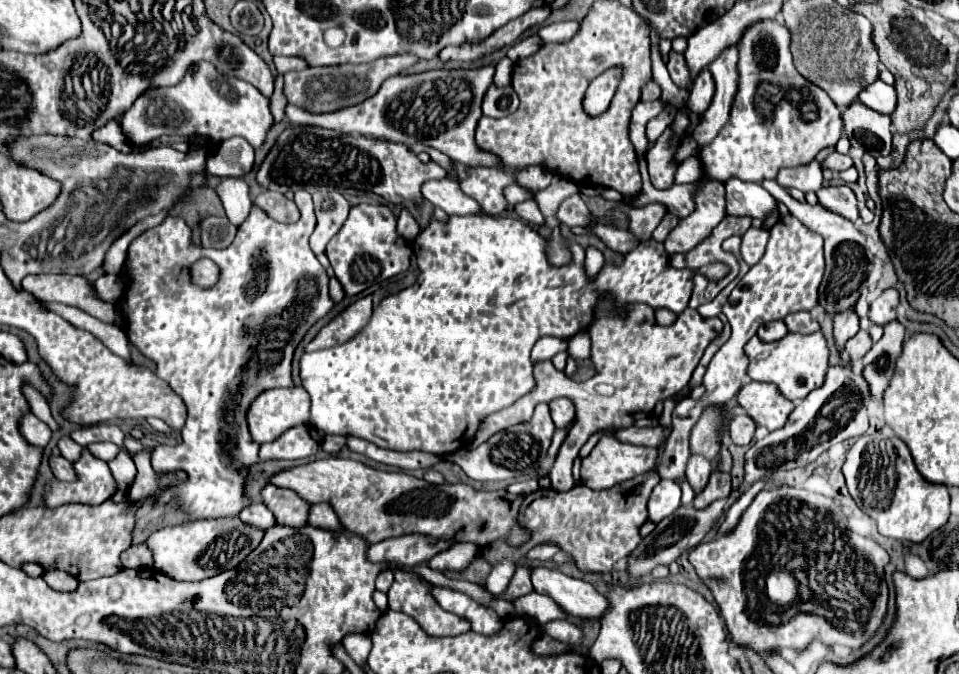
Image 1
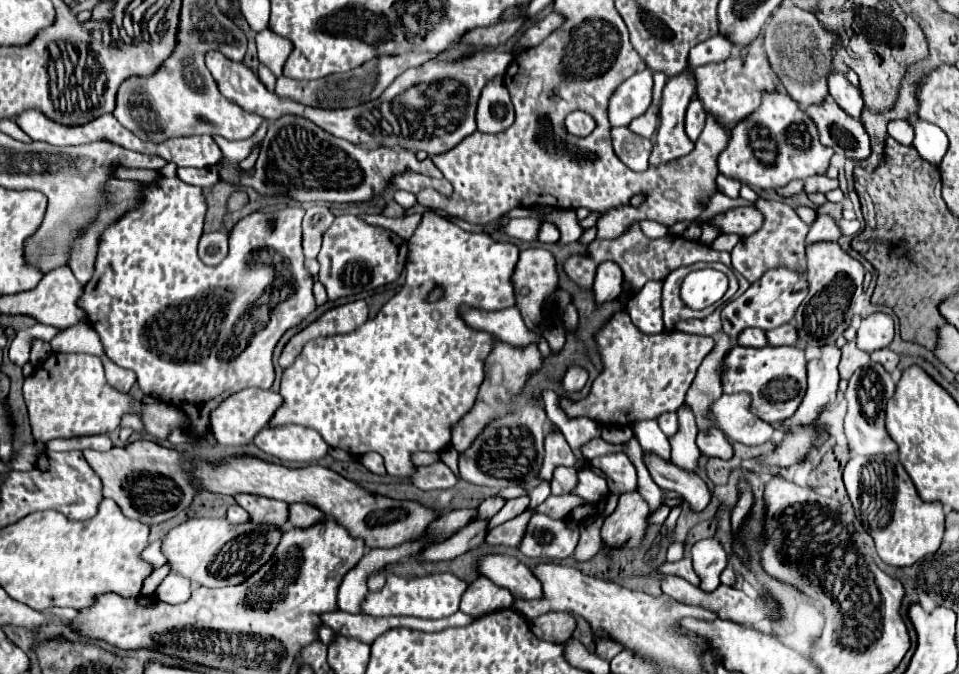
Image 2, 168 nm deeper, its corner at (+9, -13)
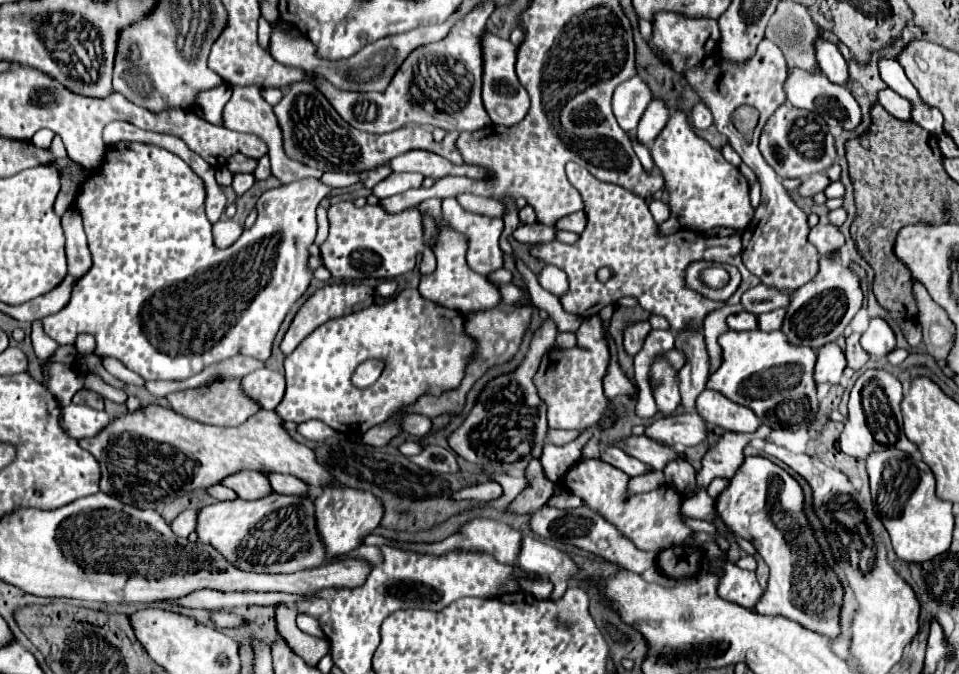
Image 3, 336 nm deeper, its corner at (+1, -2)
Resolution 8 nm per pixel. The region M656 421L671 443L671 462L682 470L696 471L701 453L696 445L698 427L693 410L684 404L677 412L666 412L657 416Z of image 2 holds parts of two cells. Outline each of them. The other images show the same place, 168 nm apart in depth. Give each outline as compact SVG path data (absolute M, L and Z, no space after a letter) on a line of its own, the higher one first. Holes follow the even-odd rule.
M686 404L677 409L678 428L672 438L668 438L671 447L671 462L682 470L696 471L701 453L696 445L698 427L693 410Z
M666 412L660 416L657 416L656 419L659 429L661 432L666 435L668 438L672 438L672 435L675 435L678 428L678 420L676 412Z

